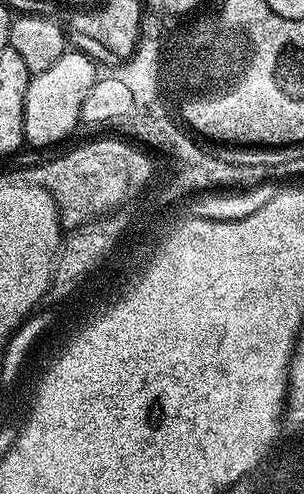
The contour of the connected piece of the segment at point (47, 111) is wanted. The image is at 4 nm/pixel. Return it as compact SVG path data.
M74 48L63 51L45 72L32 74L25 92L23 108L23 136L26 145L51 146L59 142L75 125L80 125L80 114L85 96L97 81L97 62L88 54Z

